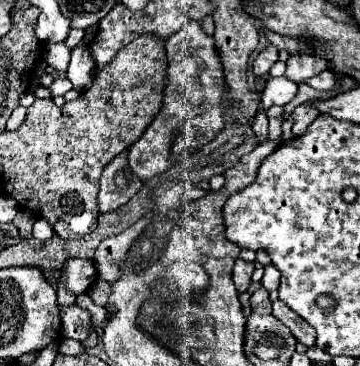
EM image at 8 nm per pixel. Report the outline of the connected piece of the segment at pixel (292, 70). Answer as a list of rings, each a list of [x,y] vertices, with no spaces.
[[[309,47],[291,55],[286,61],[285,76],[295,83],[303,83],[329,67],[328,61],[317,57]]]

